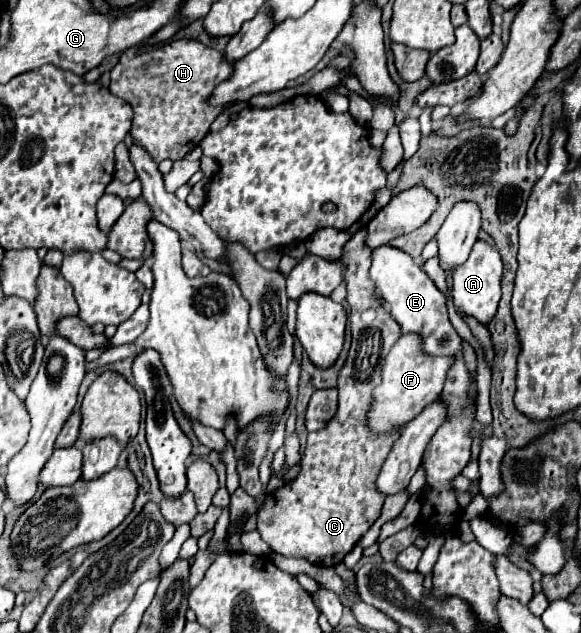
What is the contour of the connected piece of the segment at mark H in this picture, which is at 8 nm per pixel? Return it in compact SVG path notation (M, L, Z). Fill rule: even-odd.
M177 39L171 43L165 43L161 47L147 47L145 51L125 51L121 53L117 65L111 69L111 91L113 95L129 101L133 107L133 127L131 135L133 141L141 143L151 157L155 157L157 163L163 159L183 159L191 149L195 149L201 139L209 133L211 123L229 107L237 103L229 103L227 107L211 105L211 95L217 87L217 83L223 83L233 73L233 61L225 57L225 53L207 47L195 39Z

